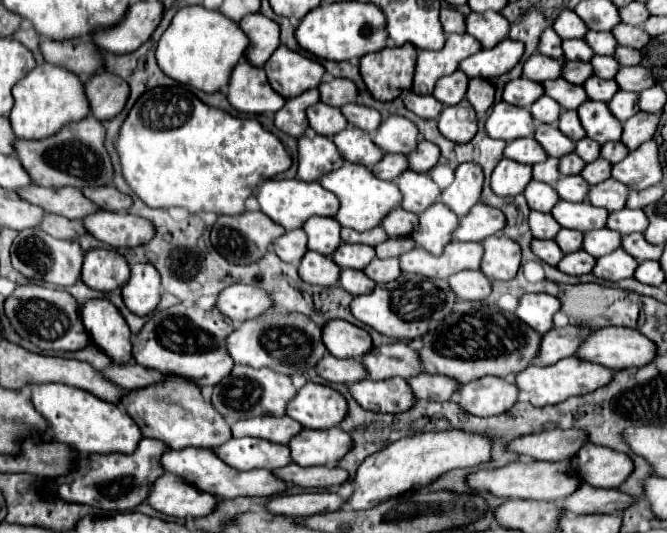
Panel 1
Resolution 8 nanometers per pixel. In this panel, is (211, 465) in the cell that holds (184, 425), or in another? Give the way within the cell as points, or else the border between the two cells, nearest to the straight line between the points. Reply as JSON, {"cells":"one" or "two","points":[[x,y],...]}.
{"cells":"two","points":[[167,448],[178,450],[185,449],[186,447],[196,446],[199,448],[214,450]]}

